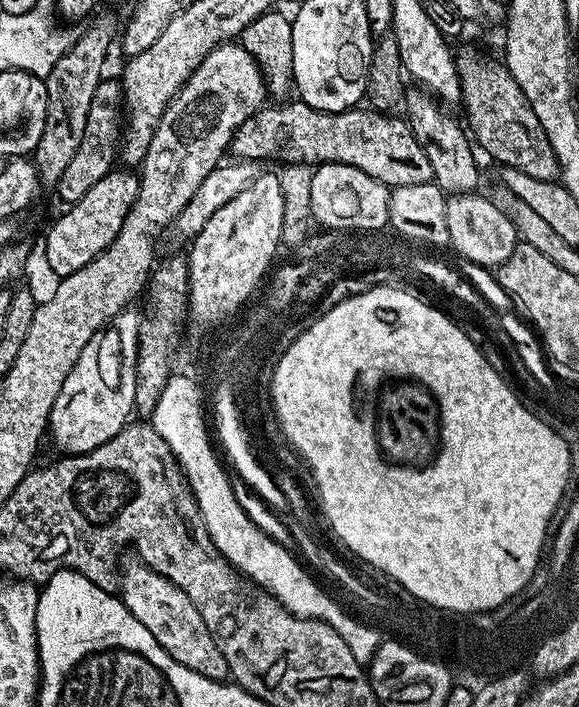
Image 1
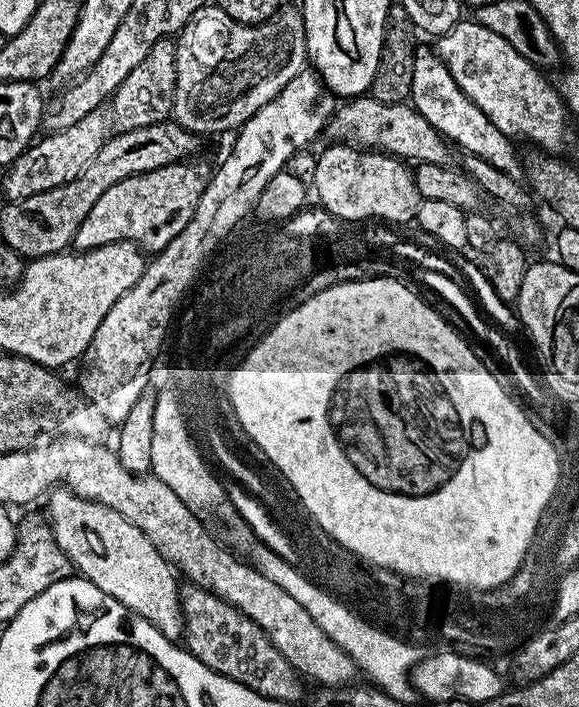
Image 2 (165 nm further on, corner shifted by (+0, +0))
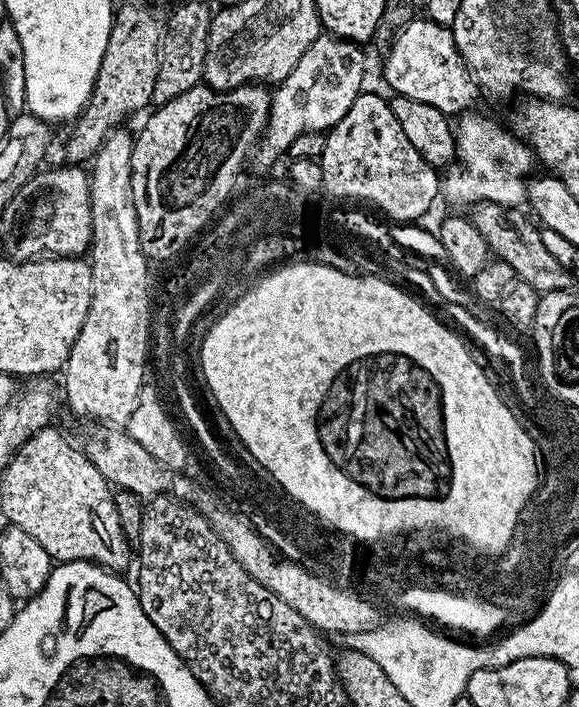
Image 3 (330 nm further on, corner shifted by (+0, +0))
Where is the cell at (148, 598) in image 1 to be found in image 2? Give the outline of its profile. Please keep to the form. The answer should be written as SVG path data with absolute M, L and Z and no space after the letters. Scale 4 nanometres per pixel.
M57 486L47 493L47 523L56 545L68 556L73 569L89 580L102 594L110 594L134 616L150 622L164 637L176 642L184 635L184 619L180 609L180 589L174 569L146 538L117 510L76 496L70 489Z

